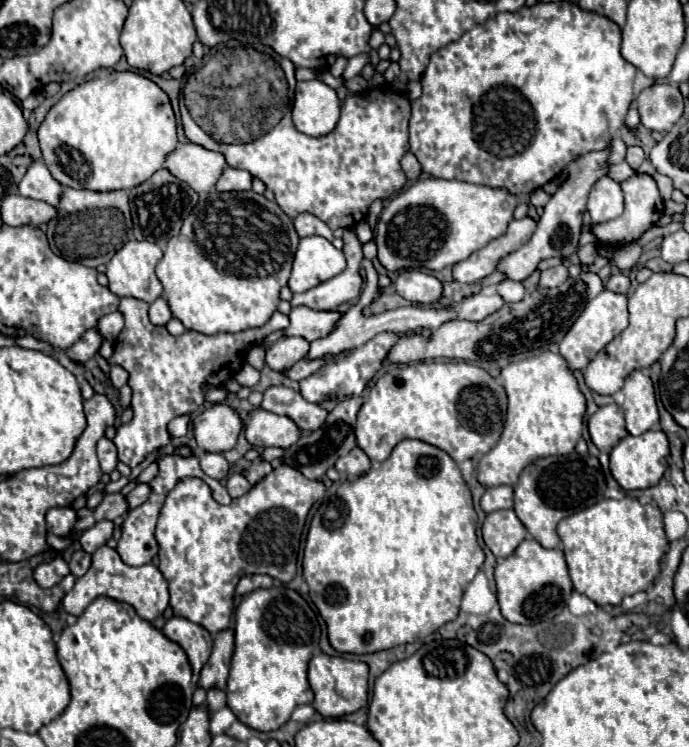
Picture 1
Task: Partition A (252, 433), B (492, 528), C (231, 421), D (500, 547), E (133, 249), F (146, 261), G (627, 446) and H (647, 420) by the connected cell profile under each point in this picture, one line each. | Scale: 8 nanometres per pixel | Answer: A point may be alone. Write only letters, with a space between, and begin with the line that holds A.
A
B D
C
E F
G
H

